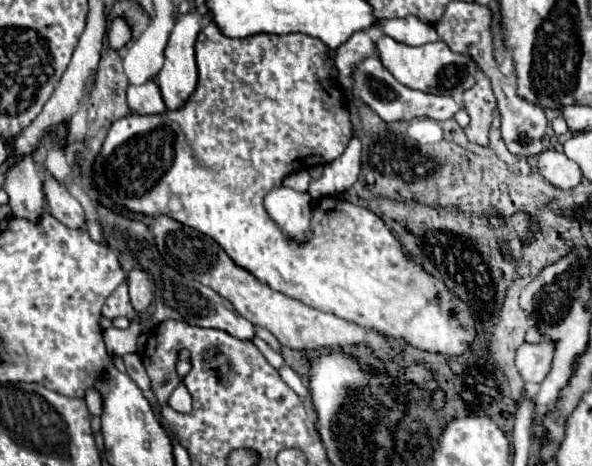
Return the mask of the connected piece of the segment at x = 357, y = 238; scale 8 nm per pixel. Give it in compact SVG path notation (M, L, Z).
M210 22L196 40L200 76L192 98L184 108L174 112L166 110L160 116L130 114L116 120L94 160L92 186L130 212L144 216L166 214L184 226L208 234L238 266L252 272L274 290L302 300L316 310L330 312L390 338L402 338L410 346L426 352L462 356L474 342L468 304L440 278L412 260L412 256L402 250L400 240L374 212L346 200L322 198L318 200L318 206L314 206L310 224L314 236L300 246L288 240L278 226L270 222L262 206L262 198L272 188L280 186L288 174L332 162L344 152L352 138L344 92L330 78L332 56L334 54L328 54L318 38L306 34L256 34L232 40L220 34Z

